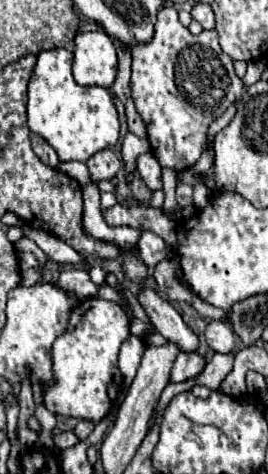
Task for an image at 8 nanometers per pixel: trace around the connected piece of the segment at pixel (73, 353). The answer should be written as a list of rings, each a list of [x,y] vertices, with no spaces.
[[[106,299],[80,301],[68,321],[68,329],[52,345],[54,383],[44,391],[44,405],[54,415],[90,419],[98,423],[118,397],[122,373],[118,371],[118,349],[130,333],[130,323],[120,305]]]

